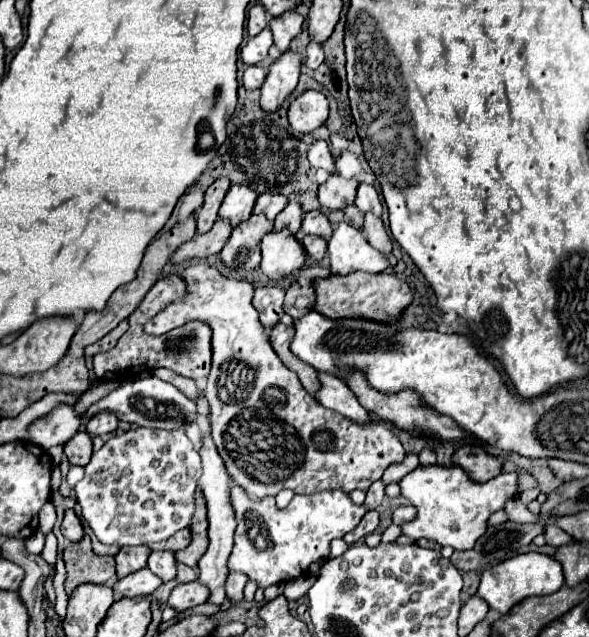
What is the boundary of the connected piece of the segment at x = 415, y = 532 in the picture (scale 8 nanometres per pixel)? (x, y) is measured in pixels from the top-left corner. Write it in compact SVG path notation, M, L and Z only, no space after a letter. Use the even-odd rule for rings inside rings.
M418 466L400 480L402 496L416 508L416 518L402 524L402 532L414 540L428 538L454 550L470 550L486 532L488 518L502 510L504 504L516 496L518 474L504 472L488 482L474 482L460 466ZM434 472L440 472L434 476Z

